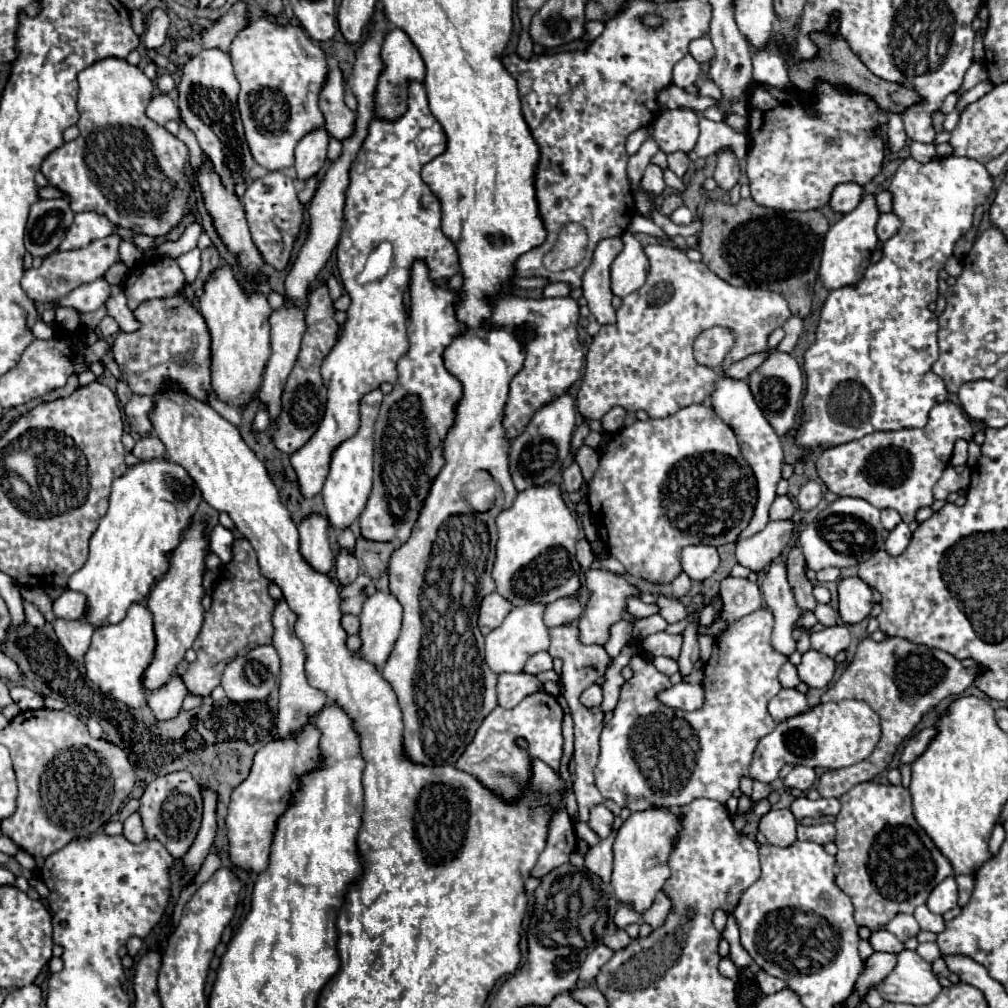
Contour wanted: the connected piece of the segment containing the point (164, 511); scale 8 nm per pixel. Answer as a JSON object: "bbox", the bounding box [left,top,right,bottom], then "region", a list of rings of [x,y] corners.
{"bbox":[68,459,202,627],"region":[[[168,459],[140,461],[128,467],[128,471],[122,477],[116,477],[112,481],[110,507],[90,539],[90,557],[86,565],[68,579],[68,589],[84,593],[88,597],[88,611],[84,621],[88,621],[94,627],[118,623],[126,617],[126,609],[134,601],[140,603],[148,597],[154,579],[162,577],[168,569],[168,559],[164,555],[178,545],[182,531],[188,527],[200,501],[202,495],[200,489],[194,487],[194,479],[186,473],[184,467],[170,463]]]}

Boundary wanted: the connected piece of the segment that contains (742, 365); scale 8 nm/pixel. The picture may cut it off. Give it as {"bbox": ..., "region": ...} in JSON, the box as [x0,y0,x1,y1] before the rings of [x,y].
{"bbox":[726,351,768,381],"region":[[[768,351],[758,353],[754,357],[746,357],[746,359],[738,361],[738,363],[734,363],[734,365],[730,365],[730,369],[726,371],[726,377],[730,377],[730,379],[742,379],[744,381],[766,357],[768,357]]]}

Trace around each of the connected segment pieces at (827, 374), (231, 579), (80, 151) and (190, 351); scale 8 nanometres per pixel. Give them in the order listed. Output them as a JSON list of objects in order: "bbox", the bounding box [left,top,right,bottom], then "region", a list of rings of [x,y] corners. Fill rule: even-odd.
[{"bbox":[794,157,994,453],"region":[[[908,157],[900,163],[900,167],[896,169],[892,181],[890,181],[890,187],[888,191],[892,193],[892,213],[898,215],[898,219],[902,221],[898,233],[884,243],[884,255],[878,263],[872,263],[862,281],[852,285],[852,287],[842,287],[834,293],[828,295],[826,303],[824,303],[824,309],[820,313],[820,323],[816,327],[816,343],[804,353],[804,371],[806,371],[806,395],[804,395],[804,401],[802,401],[802,419],[800,419],[800,427],[798,427],[798,433],[794,437],[796,445],[798,447],[804,447],[806,451],[818,451],[822,453],[824,449],[830,449],[830,447],[836,447],[836,445],[842,445],[842,443],[848,443],[848,441],[856,441],[868,433],[876,433],[876,431],[896,431],[896,429],[906,429],[906,427],[924,427],[926,421],[928,421],[928,413],[934,405],[946,401],[946,387],[944,387],[944,381],[930,373],[932,369],[932,363],[938,359],[940,351],[938,351],[938,319],[934,317],[934,313],[928,309],[928,305],[932,301],[936,301],[938,297],[938,271],[944,267],[944,263],[948,261],[948,257],[952,257],[952,249],[956,245],[956,241],[972,227],[972,215],[974,215],[974,209],[978,205],[984,205],[990,191],[994,187],[994,181],[990,177],[990,173],[986,171],[986,167],[974,159],[968,159],[968,157],[936,157],[928,163],[918,163],[916,159]]]},{"bbox":[182,539,276,697],"region":[[[238,539],[234,543],[234,559],[230,565],[224,567],[220,585],[212,595],[212,607],[210,611],[206,611],[204,625],[192,645],[192,649],[198,653],[196,661],[192,661],[188,671],[182,675],[190,693],[202,697],[210,695],[210,691],[220,685],[222,669],[232,659],[236,659],[238,655],[246,655],[250,649],[258,645],[272,643],[274,607],[276,603],[272,597],[268,597],[268,581],[262,577],[258,569],[258,561],[252,545],[246,539]]]},{"bbox":[40,57,188,237],"region":[[[106,57],[78,73],[78,129],[80,135],[54,149],[42,163],[40,171],[46,175],[50,185],[58,187],[70,197],[70,207],[74,213],[94,211],[106,215],[116,227],[126,227],[136,233],[146,233],[150,237],[166,235],[184,215],[188,201],[188,177],[184,175],[184,165],[188,159],[186,145],[170,135],[164,127],[154,125],[146,117],[146,105],[152,99],[152,81],[126,59]]]},{"bbox":[112,293,210,401],"region":[[[184,293],[170,299],[144,301],[134,315],[142,321],[142,327],[134,333],[120,333],[112,343],[112,353],[122,369],[122,381],[132,393],[154,397],[158,385],[170,377],[178,381],[186,393],[194,393],[200,401],[206,401],[210,389],[210,333],[206,321],[196,307],[192,307]]]}]

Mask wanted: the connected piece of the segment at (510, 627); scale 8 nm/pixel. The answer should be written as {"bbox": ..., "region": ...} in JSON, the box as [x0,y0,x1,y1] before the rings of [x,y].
{"bbox":[486,605,550,675],"region":[[[524,605],[522,609],[512,609],[504,619],[504,623],[486,635],[486,663],[496,675],[504,671],[522,673],[530,655],[546,651],[550,647],[548,627],[544,625],[542,617],[544,617],[544,605]]]}

